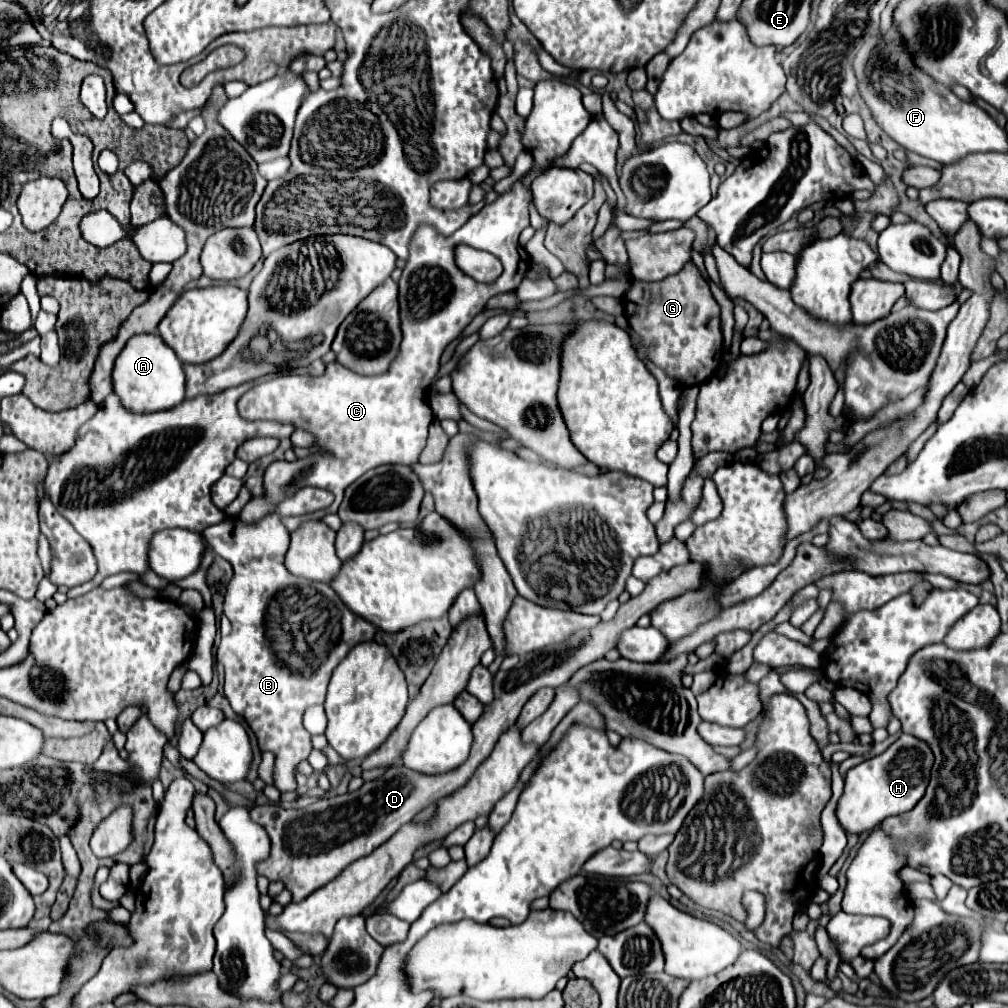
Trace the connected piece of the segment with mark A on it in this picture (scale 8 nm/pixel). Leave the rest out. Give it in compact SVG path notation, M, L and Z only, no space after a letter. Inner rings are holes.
M136 334L132 336L114 362L114 394L120 396L122 406L134 414L150 414L168 410L184 400L184 368L172 348L160 338L160 334Z

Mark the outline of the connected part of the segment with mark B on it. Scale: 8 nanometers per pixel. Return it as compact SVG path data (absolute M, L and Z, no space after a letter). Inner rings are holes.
M306 486L278 504L272 516L256 524L246 526L234 516L202 532L202 538L214 552L234 566L234 576L224 600L224 614L232 622L232 634L222 638L216 652L216 660L224 664L226 670L224 694L232 710L240 714L256 734L258 748L276 756L274 786L280 792L296 790L294 768L312 752L312 736L302 726L306 708L324 704L332 670L352 646L362 640L372 640L376 634L376 626L352 614L330 584L316 582L314 586L306 578L292 576L284 566L288 530L280 518L302 516L326 508L333 501L334 496L328 490ZM274 624L282 624L276 626L280 628L276 636Z

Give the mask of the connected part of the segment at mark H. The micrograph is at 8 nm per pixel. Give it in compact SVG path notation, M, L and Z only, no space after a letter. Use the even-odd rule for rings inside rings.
M902 734L884 754L848 770L844 792L836 804L836 818L844 832L862 834L876 828L884 818L912 810L924 796L934 756L926 742Z

